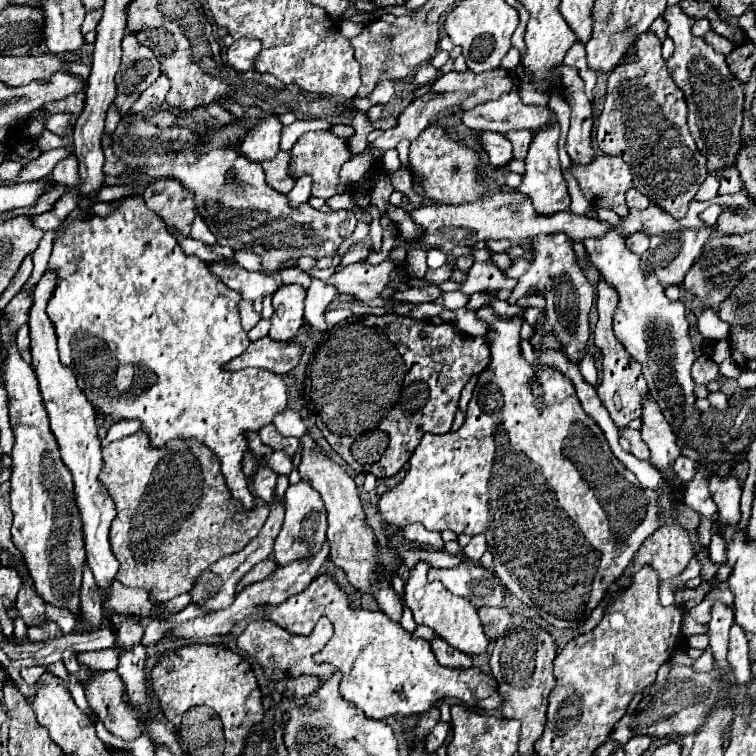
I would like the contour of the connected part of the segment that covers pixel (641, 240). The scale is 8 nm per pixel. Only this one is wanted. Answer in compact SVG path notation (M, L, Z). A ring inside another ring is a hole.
M634 233L634 235L628 235L626 237L626 247L632 251L632 253L636 253L636 255L642 255L642 251L646 249L646 245L648 245L648 235L644 235L644 233Z

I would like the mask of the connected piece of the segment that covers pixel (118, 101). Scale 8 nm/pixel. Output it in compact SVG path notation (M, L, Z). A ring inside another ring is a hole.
M132 93L132 95L118 95L118 97L114 99L114 107L116 107L116 111L118 111L122 117L126 117L126 115L130 113L130 107L134 105L136 99L138 99L136 93Z

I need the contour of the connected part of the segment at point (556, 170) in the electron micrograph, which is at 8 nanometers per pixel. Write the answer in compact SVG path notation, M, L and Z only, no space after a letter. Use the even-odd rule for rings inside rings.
M550 127L548 131L540 131L540 135L534 135L526 157L526 173L522 175L522 183L518 187L518 191L526 193L532 199L536 211L546 215L550 215L552 211L566 211L570 205L568 189L558 161L558 135L560 135L558 127Z

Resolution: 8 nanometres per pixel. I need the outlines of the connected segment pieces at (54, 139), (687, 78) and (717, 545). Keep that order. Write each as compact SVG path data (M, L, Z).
M44 129L42 135L38 138L37 145L42 152L58 147L68 147L70 154L74 154L74 145L71 137L58 137L47 129Z
M678 5L668 7L664 11L664 19L668 21L668 37L674 39L674 53L668 59L668 71L672 73L674 83L682 89L688 103L688 127L690 133L706 157L708 175L722 173L736 165L736 157L740 153L742 143L742 103L744 103L744 87L730 73L726 65L726 57L716 53L710 45L700 37L692 37L690 27L696 19L684 15Z
M716 521L712 523L711 534L711 543L708 548L710 557L712 557L714 563L718 563L718 565L724 564L726 562L726 544L718 534Z

